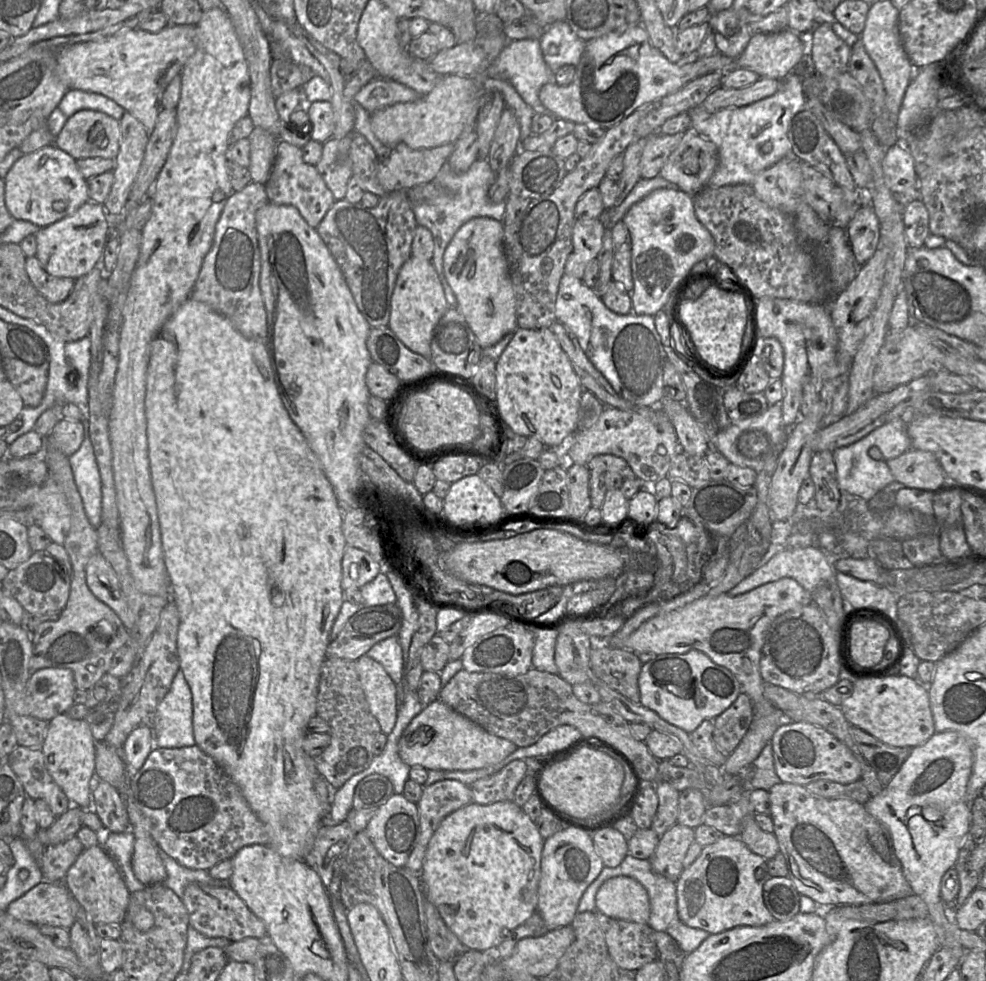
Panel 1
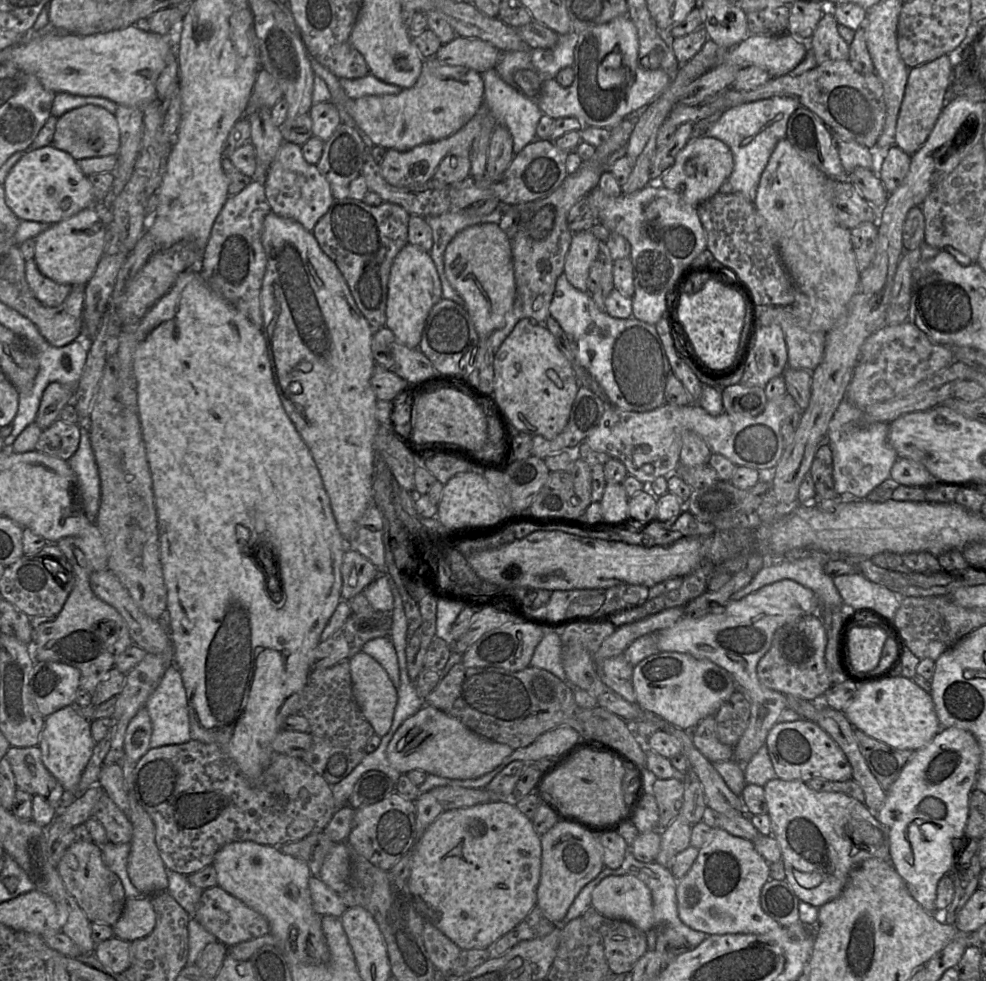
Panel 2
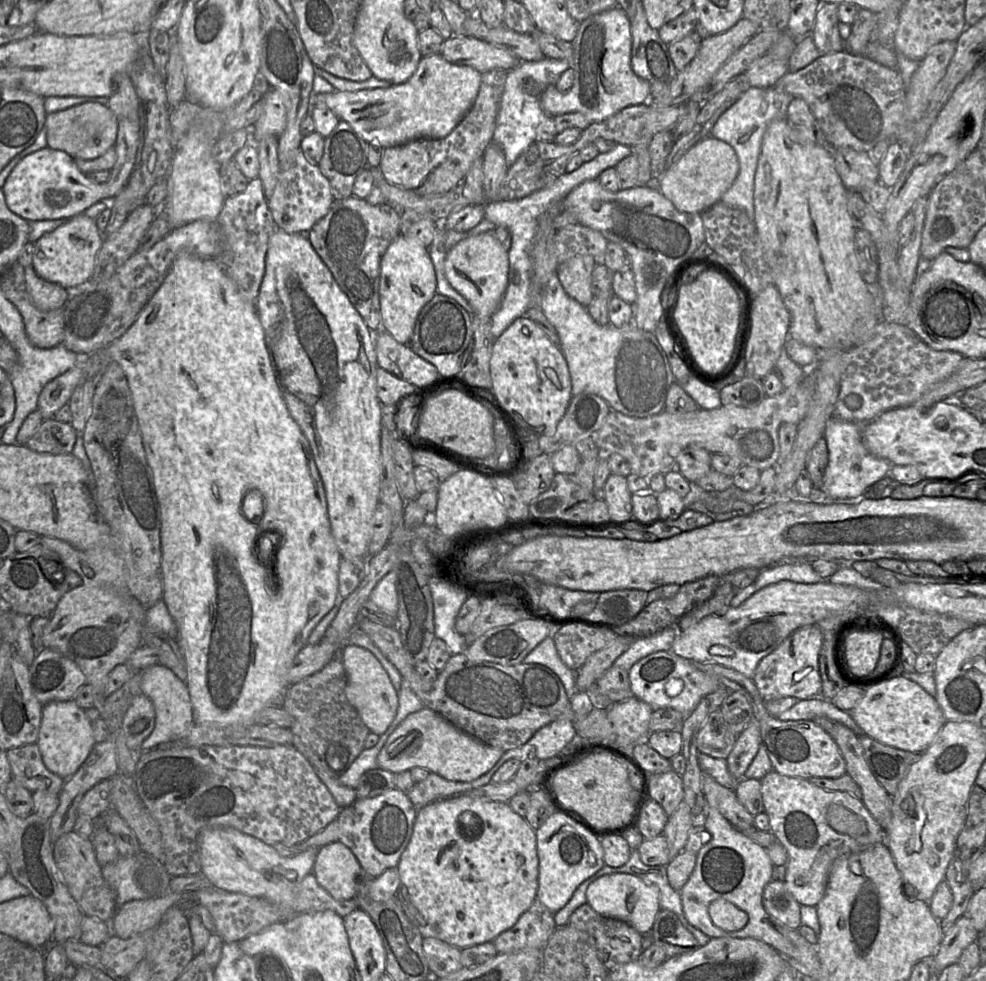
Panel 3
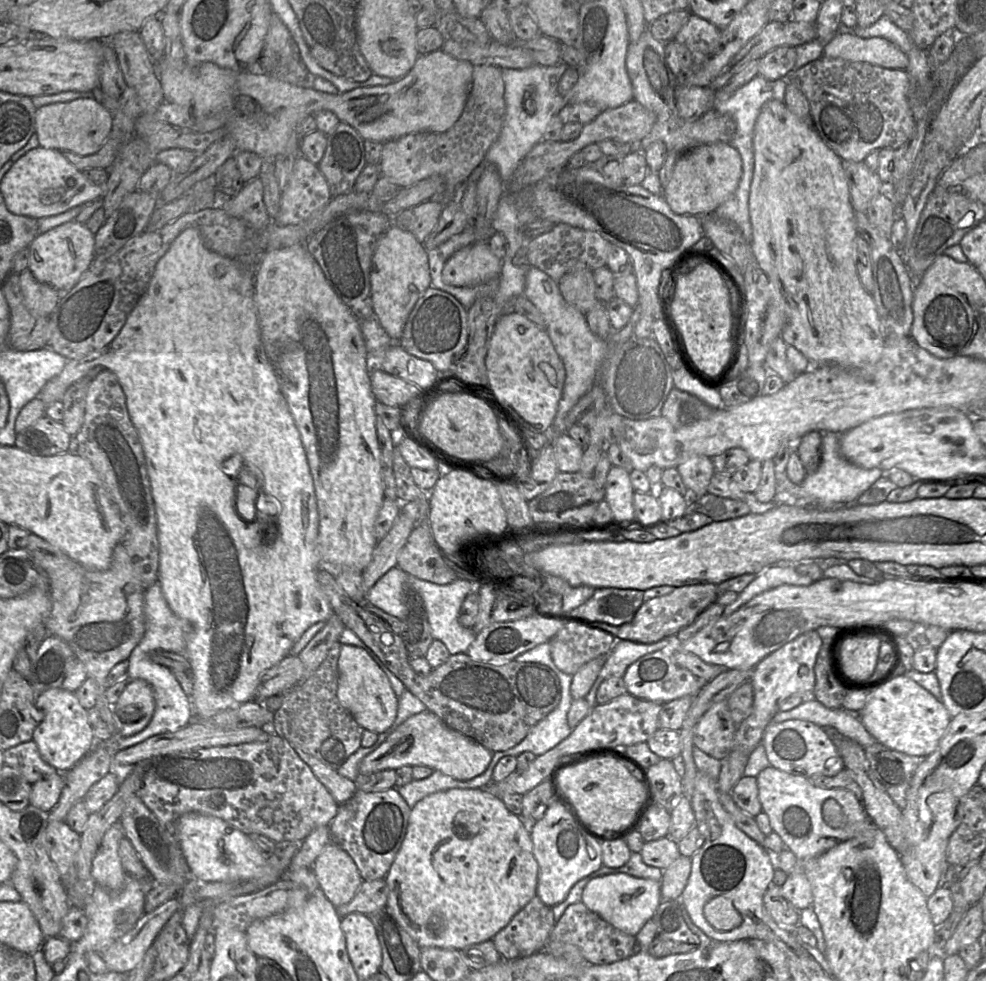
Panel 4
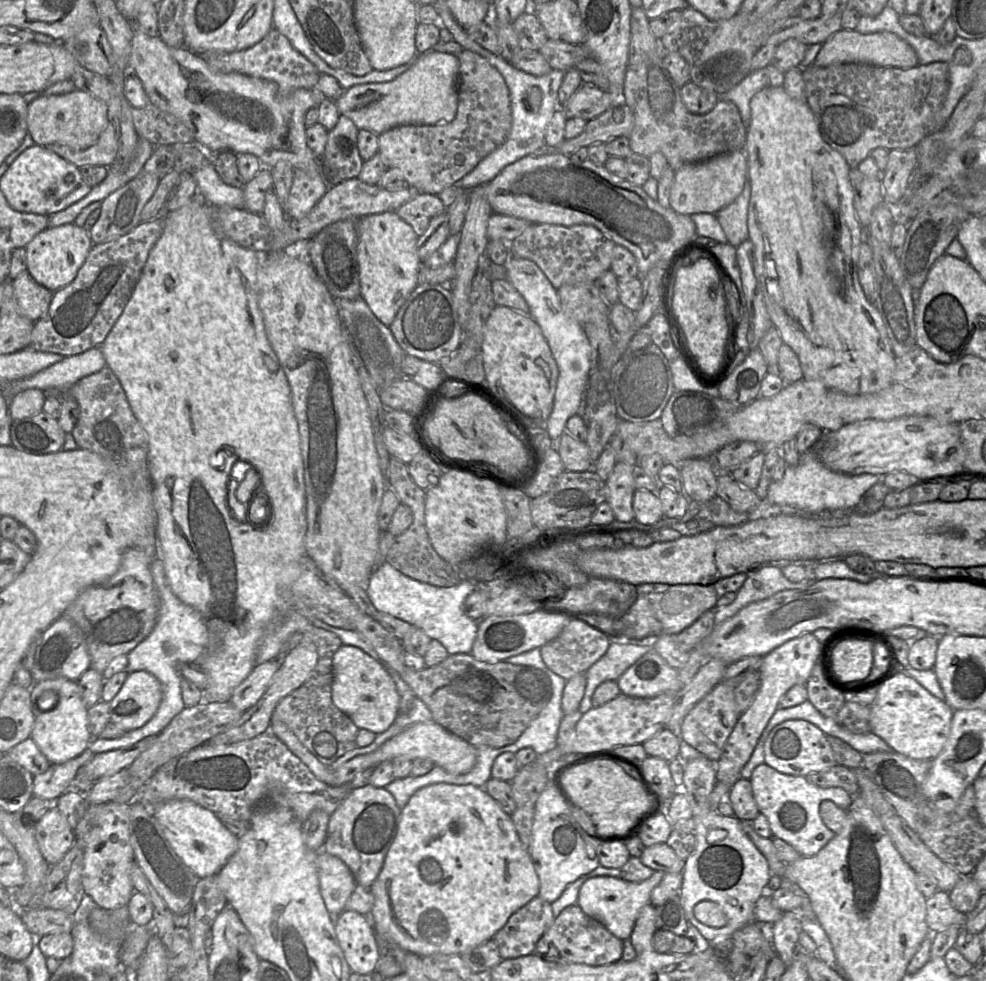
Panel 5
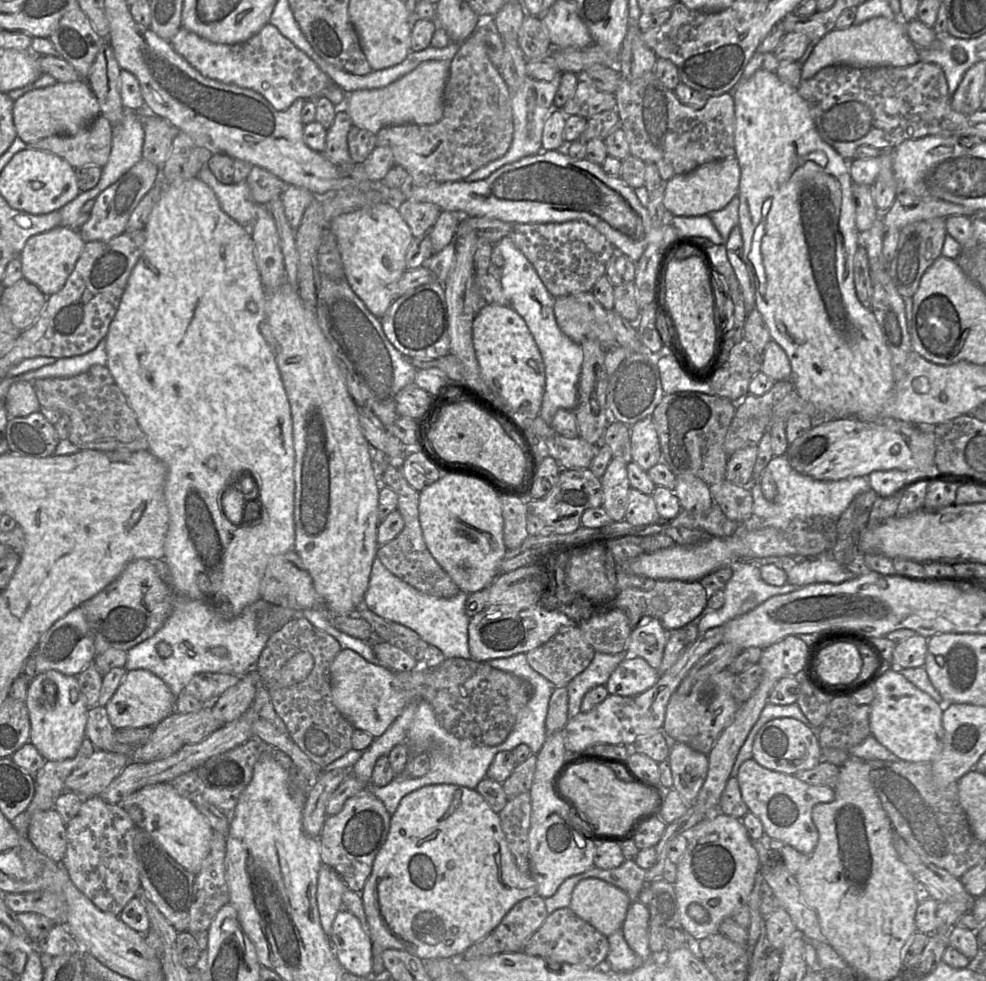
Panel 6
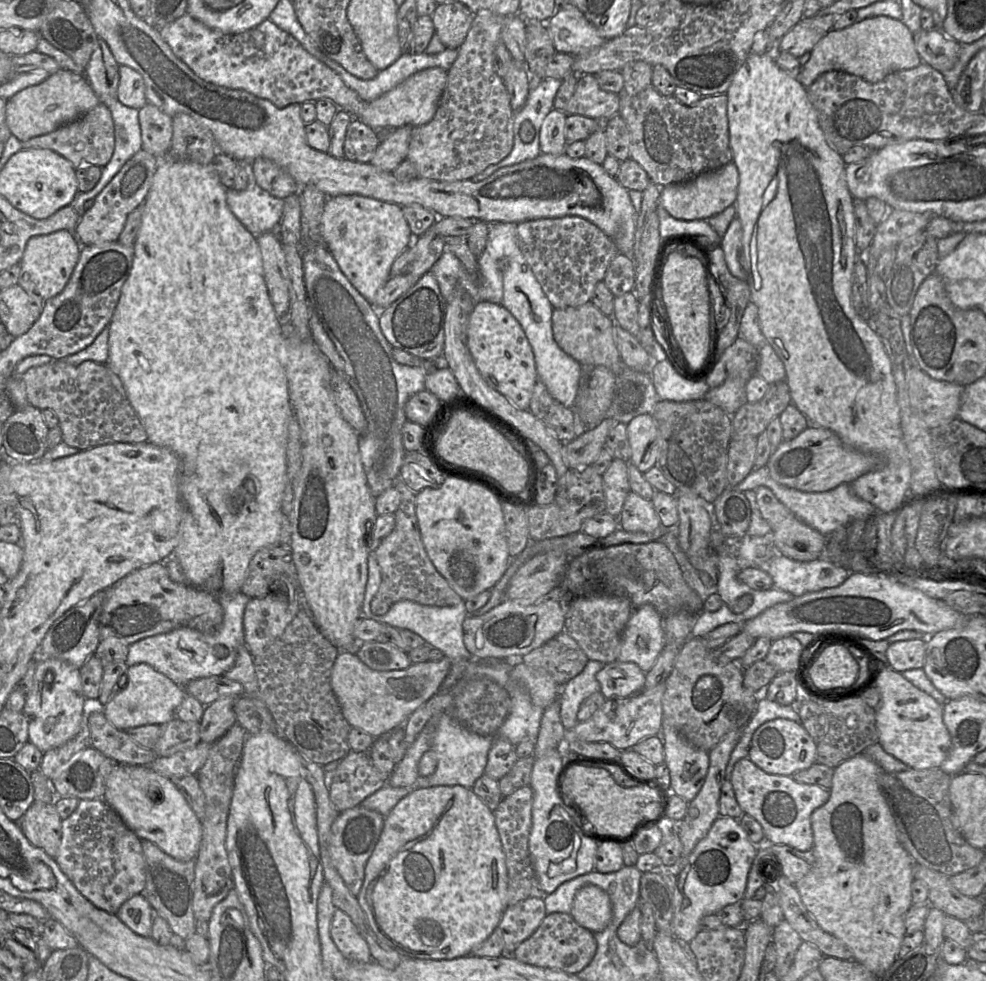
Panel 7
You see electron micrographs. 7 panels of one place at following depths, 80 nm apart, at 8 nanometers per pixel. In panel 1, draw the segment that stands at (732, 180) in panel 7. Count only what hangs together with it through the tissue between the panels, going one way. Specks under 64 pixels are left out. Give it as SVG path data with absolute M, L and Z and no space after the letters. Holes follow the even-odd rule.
M689 128L667 159L660 176L677 189L694 196L706 188L717 165L716 145Z

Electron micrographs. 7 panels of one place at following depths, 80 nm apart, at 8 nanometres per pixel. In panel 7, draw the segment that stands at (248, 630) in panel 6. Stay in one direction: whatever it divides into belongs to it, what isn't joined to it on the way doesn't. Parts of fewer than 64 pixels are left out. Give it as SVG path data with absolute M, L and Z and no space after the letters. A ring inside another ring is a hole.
M239 592L220 593L217 599L223 608L223 621L216 631L203 633L183 626L138 640L129 645L127 667L146 663L180 686L194 679L225 674L234 666L238 649L245 644L243 617L251 598Z

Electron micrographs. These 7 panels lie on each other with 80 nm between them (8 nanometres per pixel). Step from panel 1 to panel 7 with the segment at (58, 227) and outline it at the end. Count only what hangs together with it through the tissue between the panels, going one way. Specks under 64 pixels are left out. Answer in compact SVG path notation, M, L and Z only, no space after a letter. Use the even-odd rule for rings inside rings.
M59 230L50 234L31 237L20 261L18 284L28 293L44 301L58 295L66 286L79 260L81 248L74 237L74 231Z

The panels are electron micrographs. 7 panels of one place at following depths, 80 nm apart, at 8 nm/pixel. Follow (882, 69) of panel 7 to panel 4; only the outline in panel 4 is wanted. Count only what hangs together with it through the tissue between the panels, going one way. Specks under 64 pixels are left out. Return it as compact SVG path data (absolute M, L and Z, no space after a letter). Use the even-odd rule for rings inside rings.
M854 32L837 33L824 45L823 56L899 70L909 63L907 55L892 42L882 37L862 38Z

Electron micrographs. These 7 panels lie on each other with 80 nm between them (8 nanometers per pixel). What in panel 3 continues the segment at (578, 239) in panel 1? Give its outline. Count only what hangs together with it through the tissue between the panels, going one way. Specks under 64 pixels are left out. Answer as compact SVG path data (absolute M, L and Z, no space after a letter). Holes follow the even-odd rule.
M576 255L557 268L559 281L565 292L584 307L588 307L594 297L591 283L595 265L591 255Z

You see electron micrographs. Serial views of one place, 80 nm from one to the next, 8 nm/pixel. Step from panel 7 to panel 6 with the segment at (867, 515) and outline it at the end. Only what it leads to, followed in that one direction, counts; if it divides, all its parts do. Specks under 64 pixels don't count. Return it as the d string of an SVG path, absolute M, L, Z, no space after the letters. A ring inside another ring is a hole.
M786 455L772 458L763 471L763 474L769 473L778 488L778 495L773 501L768 501L765 498L760 483L751 485L750 489L754 502L753 513L760 518L812 520L813 518L825 517L830 520L838 520L858 495L870 489L868 477L865 476L825 481L800 474L791 467Z

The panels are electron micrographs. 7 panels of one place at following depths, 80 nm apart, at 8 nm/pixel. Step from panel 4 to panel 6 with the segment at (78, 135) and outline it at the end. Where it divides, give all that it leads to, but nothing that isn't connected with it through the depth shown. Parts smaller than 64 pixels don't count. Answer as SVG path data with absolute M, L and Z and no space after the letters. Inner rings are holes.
M85 79L56 82L45 88L31 90L15 100L13 105L17 136L27 144L53 135L74 136L100 114L98 99Z

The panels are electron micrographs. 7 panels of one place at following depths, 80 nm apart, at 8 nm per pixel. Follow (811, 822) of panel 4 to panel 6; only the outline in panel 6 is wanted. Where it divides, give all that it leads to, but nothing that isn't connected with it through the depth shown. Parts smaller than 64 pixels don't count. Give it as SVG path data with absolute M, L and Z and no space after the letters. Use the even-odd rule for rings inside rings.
M753 759L741 765L736 778L743 801L749 811L761 820L766 836L810 856L819 838L812 820L812 809L817 804L832 802L836 796L835 790L827 786L810 785L794 775L769 770Z

